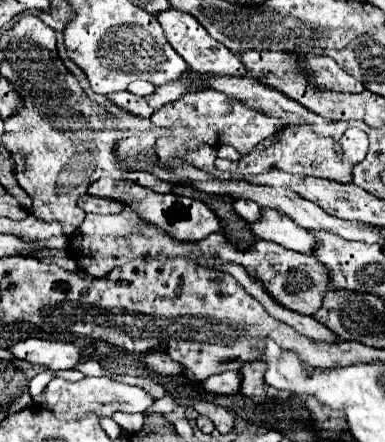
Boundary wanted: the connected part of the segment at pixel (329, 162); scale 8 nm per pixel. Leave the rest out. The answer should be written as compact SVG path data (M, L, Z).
M298 124L298 126L288 126L272 136L268 140L262 140L256 144L250 152L240 154L240 160L216 160L216 168L222 172L236 172L242 176L250 174L262 174L272 168L278 168L282 172L290 174L304 174L304 176L316 176L316 178L326 178L326 180L336 180L336 182L350 182L352 180L352 164L356 164L356 154L360 158L360 150L368 150L368 138L364 132L358 128L349 128L339 142L344 148L344 156L338 156L334 152L334 140L332 138L322 138L318 136L310 124Z

